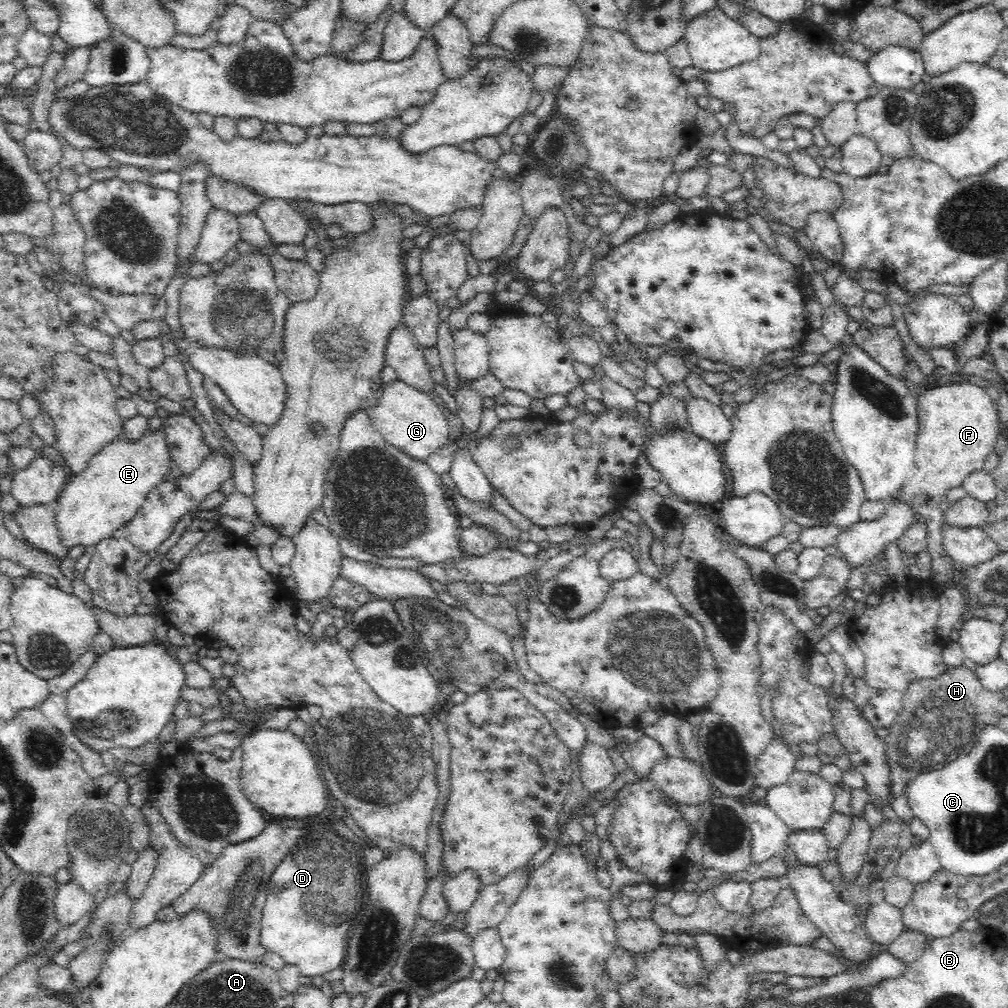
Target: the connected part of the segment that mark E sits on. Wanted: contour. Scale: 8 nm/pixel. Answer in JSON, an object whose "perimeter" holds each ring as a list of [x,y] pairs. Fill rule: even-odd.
{"perimeter":[[[147,428],[139,437],[135,439],[128,439],[128,437],[121,436],[117,440],[114,440],[112,443],[106,445],[102,450],[99,451],[92,459],[90,459],[89,466],[76,477],[72,477],[68,479],[66,486],[63,488],[62,492],[60,492],[60,496],[58,496],[57,501],[52,506],[54,510],[54,515],[56,515],[57,526],[59,527],[61,540],[64,542],[64,545],[68,548],[72,548],[74,546],[92,546],[98,544],[104,540],[104,538],[108,538],[115,534],[115,532],[124,527],[131,519],[134,519],[135,514],[138,514],[140,508],[142,508],[142,504],[145,502],[145,498],[147,495],[156,487],[169,480],[169,475],[173,472],[175,468],[175,458],[173,458],[172,447],[168,445],[168,435],[166,435],[166,431],[158,428],[158,430],[150,430]]]}

